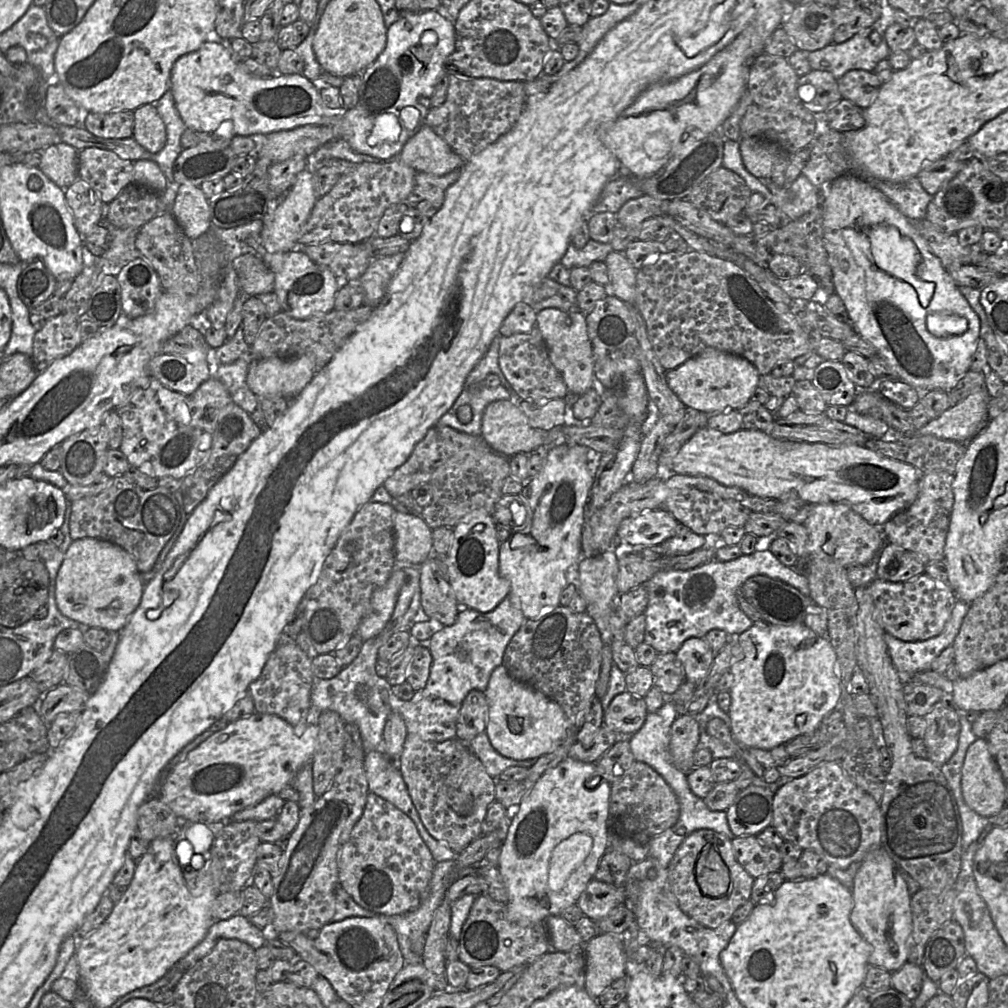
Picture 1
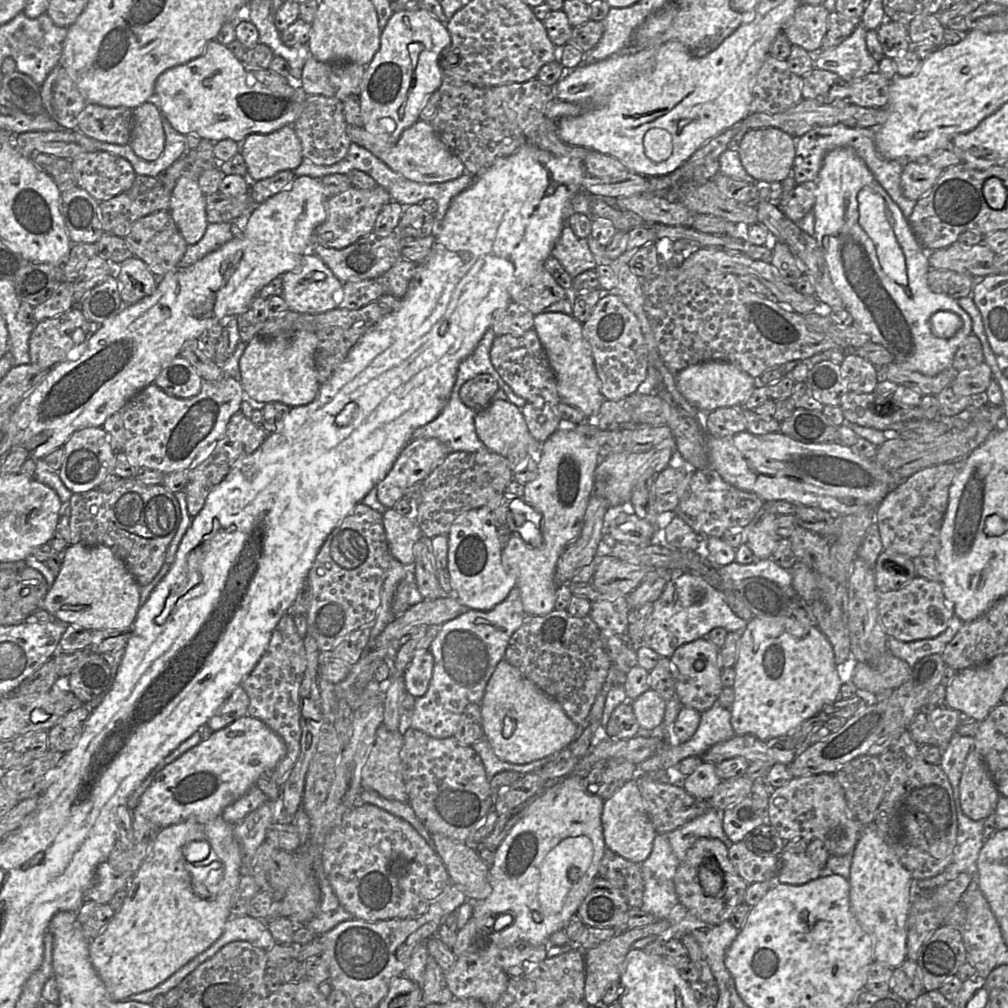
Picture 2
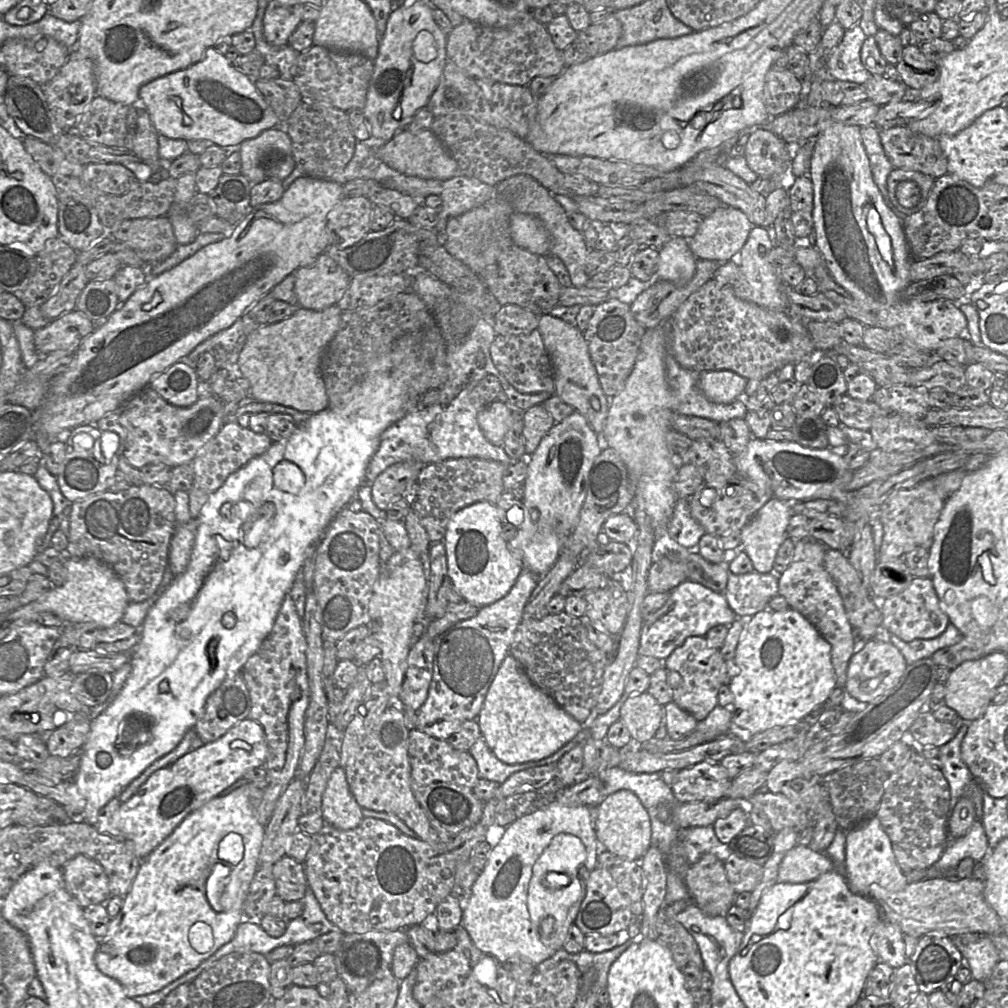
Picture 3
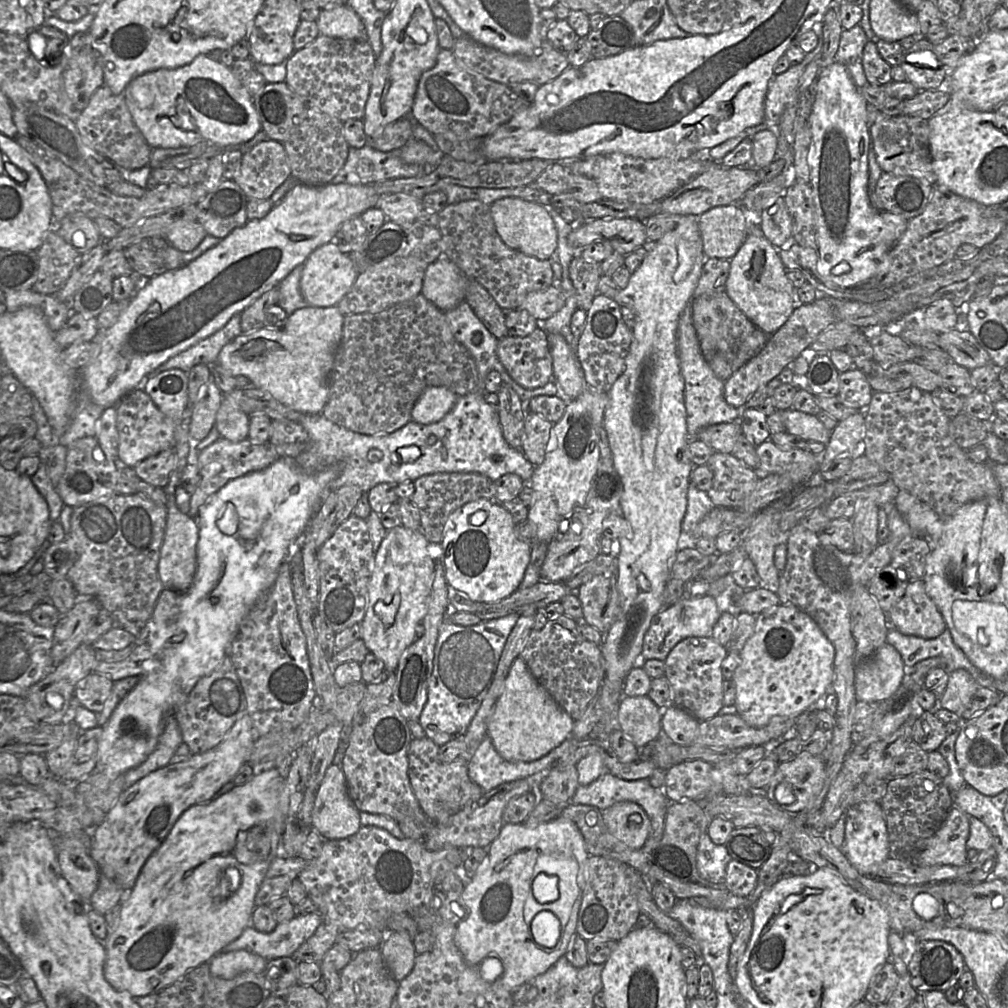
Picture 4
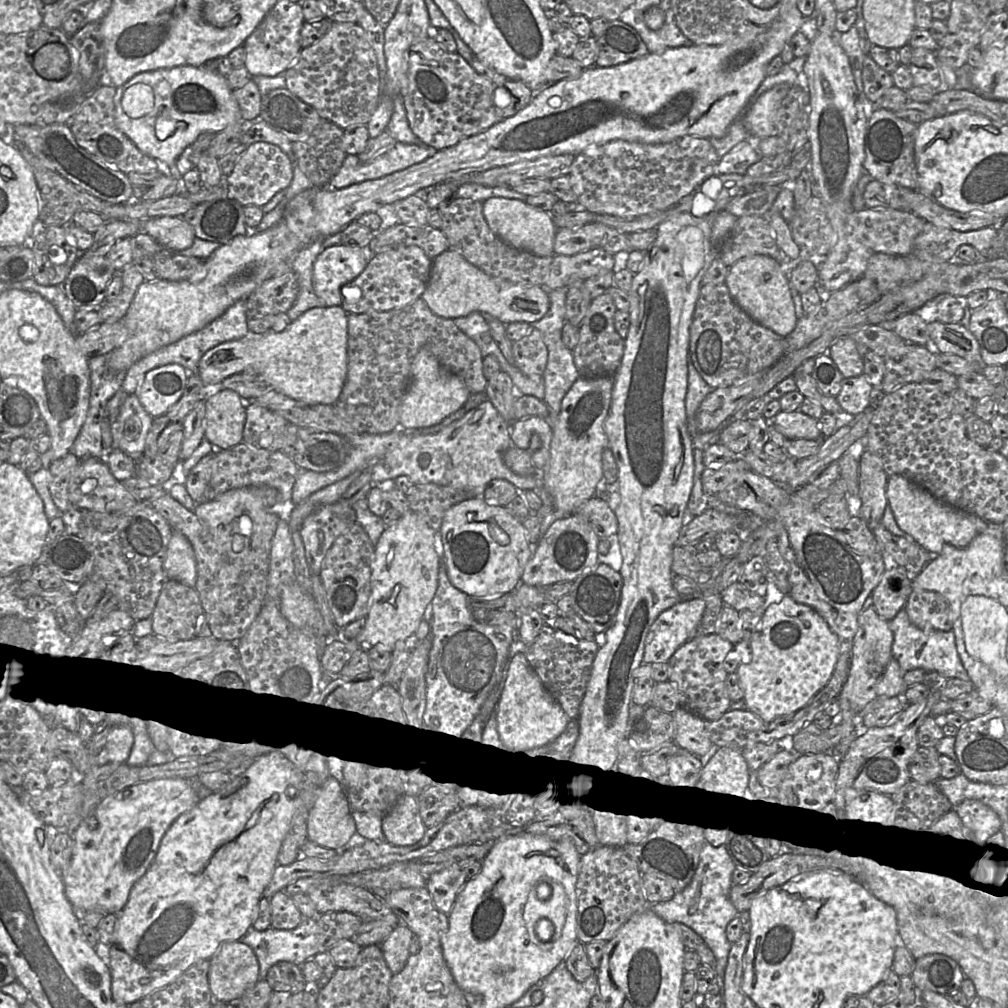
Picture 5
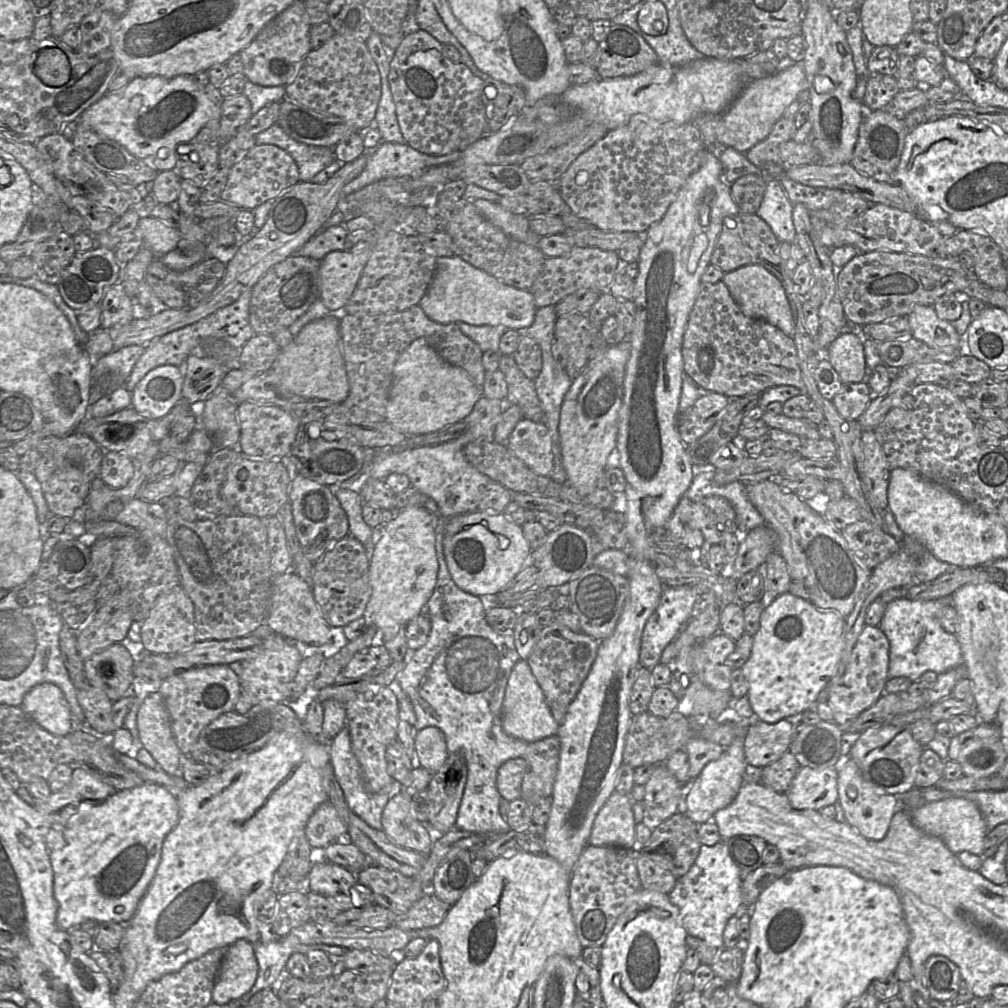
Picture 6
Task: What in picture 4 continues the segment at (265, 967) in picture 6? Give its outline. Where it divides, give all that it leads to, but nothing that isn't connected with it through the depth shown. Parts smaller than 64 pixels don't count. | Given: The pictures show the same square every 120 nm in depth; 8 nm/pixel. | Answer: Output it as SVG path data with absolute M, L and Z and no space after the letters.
M313 912L313 913L308 913L305 915L295 916L290 921L279 923L272 932L262 933L252 927L252 916L251 916L250 925L244 929L242 934L236 940L228 944L222 950L222 952L229 952L229 951L235 951L235 950L247 950L251 953L254 953L256 955L263 957L267 961L270 961L276 958L281 958L281 957L292 957L294 952L316 932L317 928L320 926L322 921L323 921L322 915L319 912Z

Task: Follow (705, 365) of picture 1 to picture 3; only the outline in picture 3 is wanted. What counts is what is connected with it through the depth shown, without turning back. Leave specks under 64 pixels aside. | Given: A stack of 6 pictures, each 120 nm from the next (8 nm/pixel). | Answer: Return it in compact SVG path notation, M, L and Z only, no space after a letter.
M730 370L700 372L700 388L705 396L716 403L731 403L743 397L748 379Z

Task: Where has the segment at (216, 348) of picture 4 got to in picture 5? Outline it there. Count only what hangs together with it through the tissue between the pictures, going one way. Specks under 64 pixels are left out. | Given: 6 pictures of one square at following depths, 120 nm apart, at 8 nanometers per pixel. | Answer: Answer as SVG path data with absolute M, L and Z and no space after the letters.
M238 300L231 305L220 317L207 324L202 329L184 336L178 341L164 346L135 362L126 372L122 383L122 390L127 394L136 394L145 374L152 369L168 365L179 364L188 373L196 373L201 357L219 344L244 339L250 336L246 320L246 301Z

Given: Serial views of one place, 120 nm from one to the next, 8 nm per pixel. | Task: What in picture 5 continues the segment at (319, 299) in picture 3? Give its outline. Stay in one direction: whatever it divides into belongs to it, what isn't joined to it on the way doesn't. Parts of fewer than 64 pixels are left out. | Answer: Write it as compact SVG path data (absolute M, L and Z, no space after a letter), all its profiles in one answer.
M369 245L351 248L330 246L317 256L313 265L313 289L325 307L341 306L342 287L351 283L369 262Z

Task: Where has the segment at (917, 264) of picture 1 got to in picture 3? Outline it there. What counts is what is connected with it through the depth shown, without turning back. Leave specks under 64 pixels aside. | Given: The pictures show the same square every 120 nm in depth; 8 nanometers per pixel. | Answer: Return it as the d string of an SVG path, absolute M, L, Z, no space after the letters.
M834 122L817 137L811 158L809 178L813 184L814 246L835 280L859 304L876 311L879 326L897 331L904 342L928 351L935 351L940 342L964 336L968 323L965 315L951 300L923 302L902 298L902 292L912 283L910 267L913 259L907 245L903 222L886 205L876 185L859 126Z

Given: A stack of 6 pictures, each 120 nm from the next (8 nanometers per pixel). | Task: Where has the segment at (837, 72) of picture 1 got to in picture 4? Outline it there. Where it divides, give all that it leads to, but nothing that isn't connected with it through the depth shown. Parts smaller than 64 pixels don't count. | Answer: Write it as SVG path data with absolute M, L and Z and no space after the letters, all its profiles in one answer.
M860 23L851 29L843 29L835 61L843 64L857 87L867 84L863 70L863 50L868 38Z

